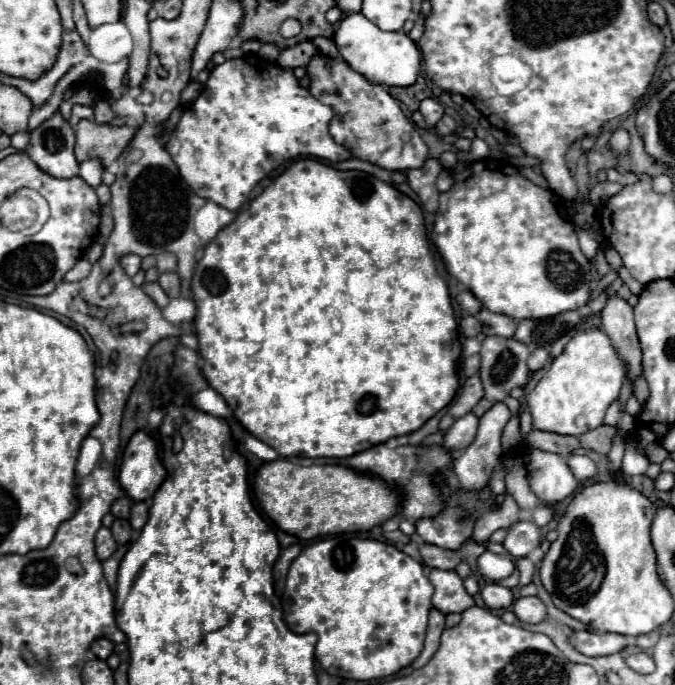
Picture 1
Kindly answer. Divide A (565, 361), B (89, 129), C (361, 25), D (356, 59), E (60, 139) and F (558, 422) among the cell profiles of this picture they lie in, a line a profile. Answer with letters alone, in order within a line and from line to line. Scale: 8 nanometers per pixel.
A F
B
C D
E

